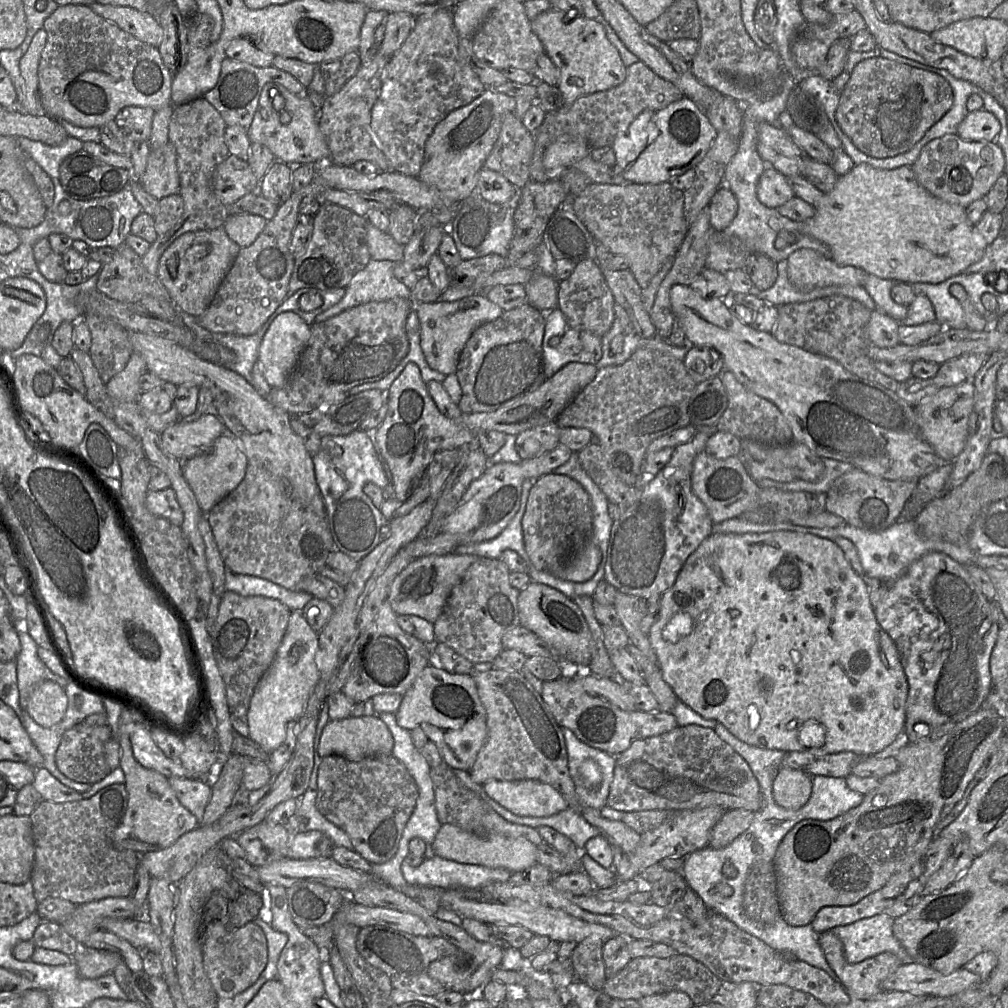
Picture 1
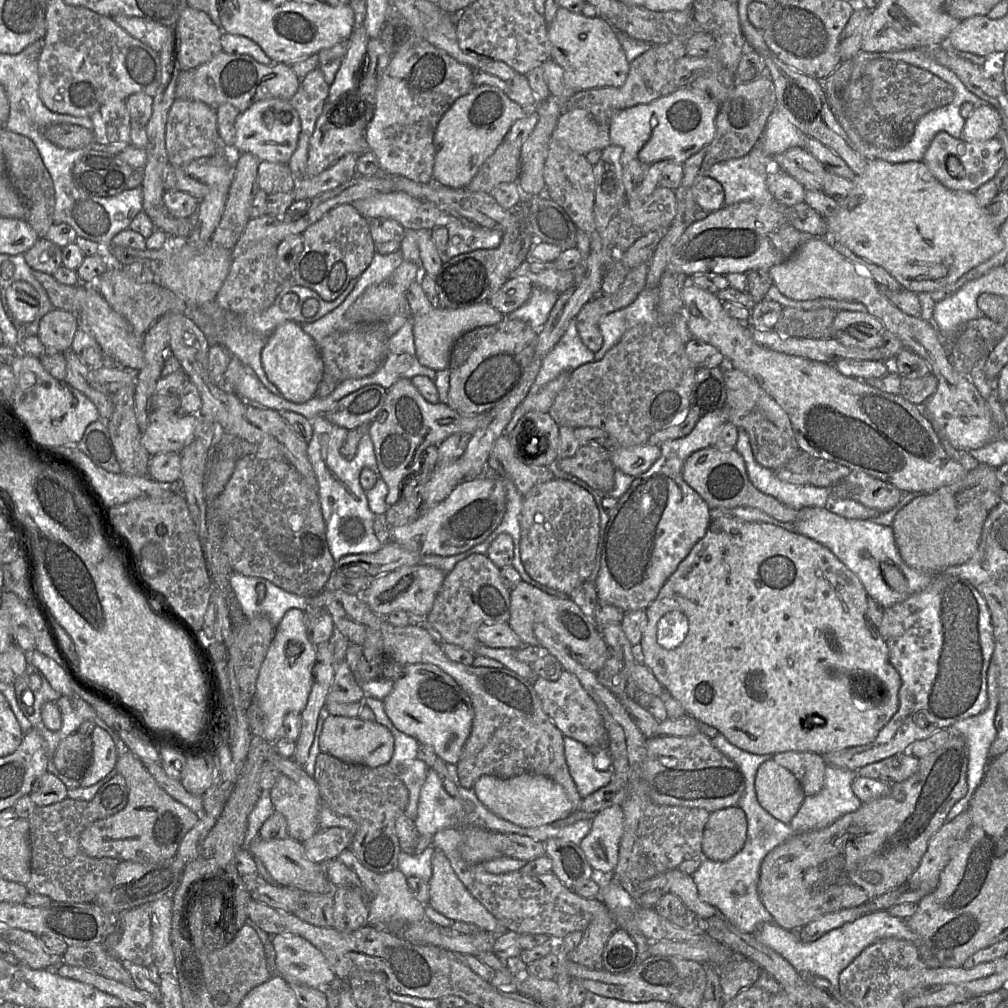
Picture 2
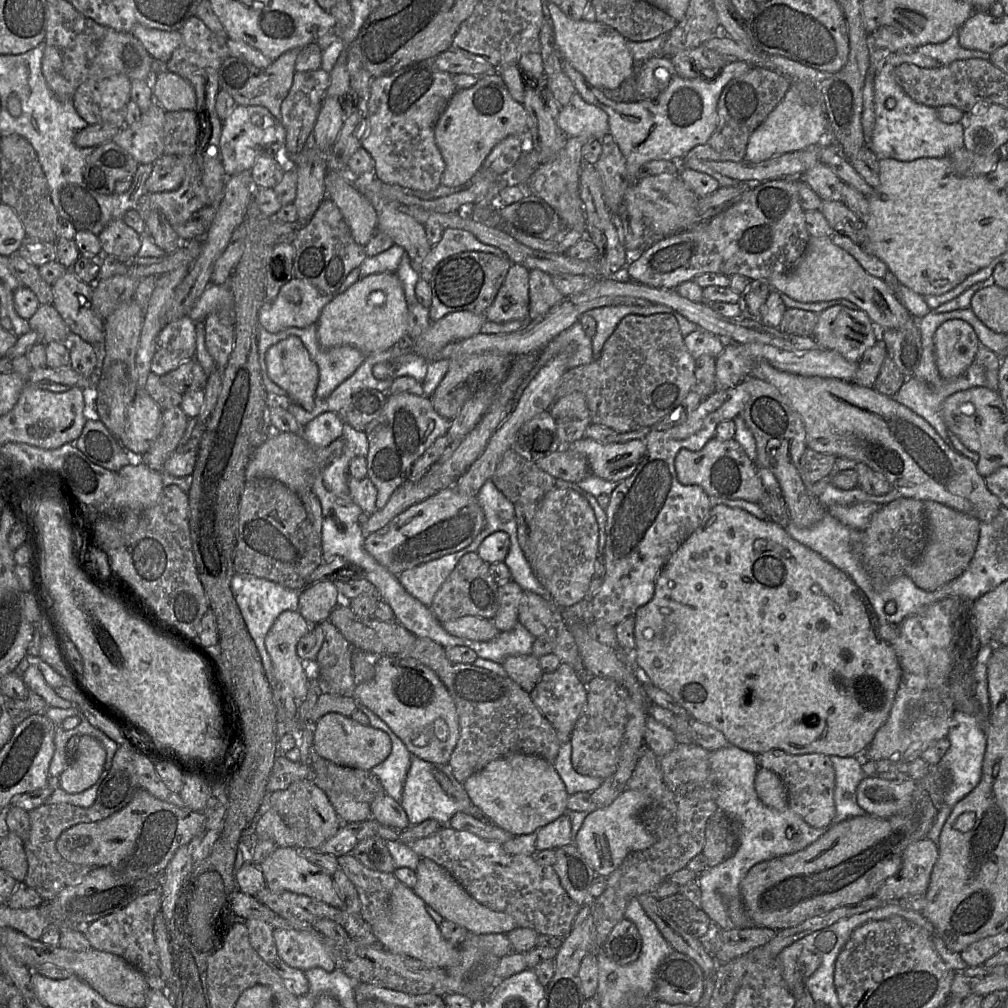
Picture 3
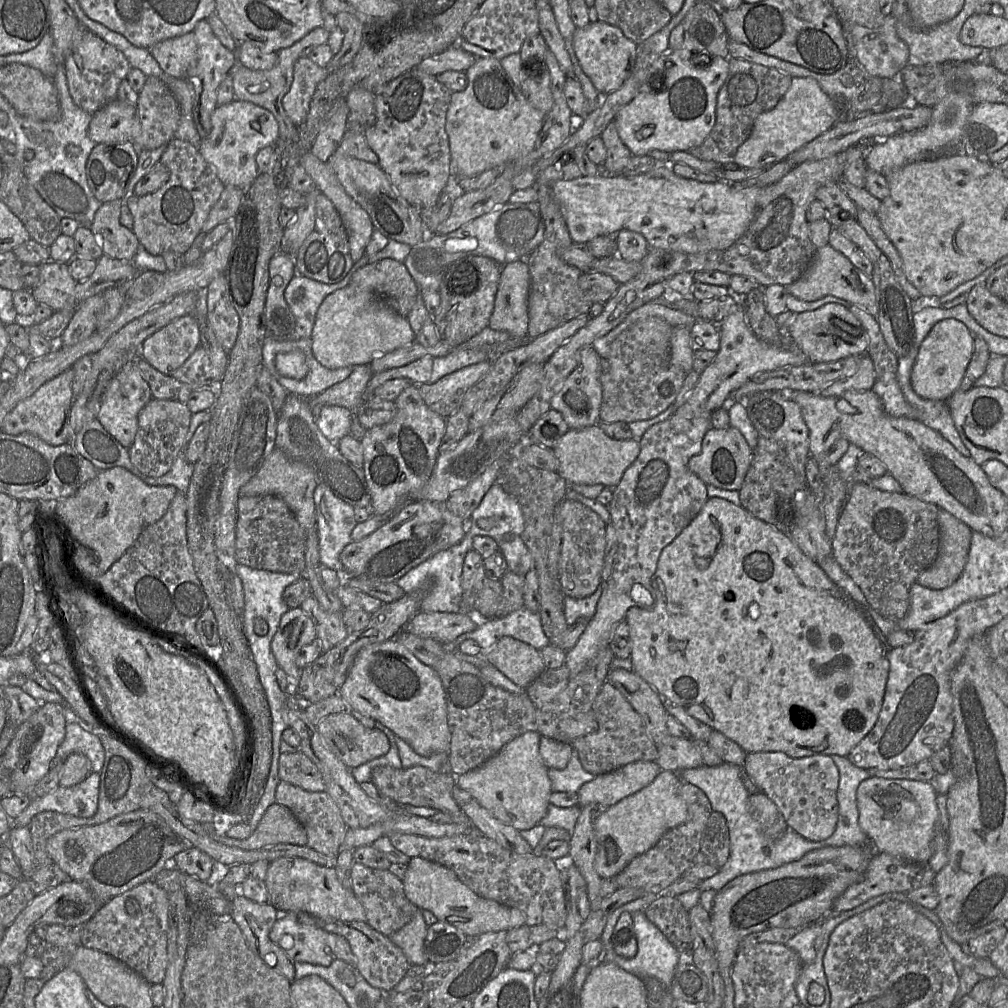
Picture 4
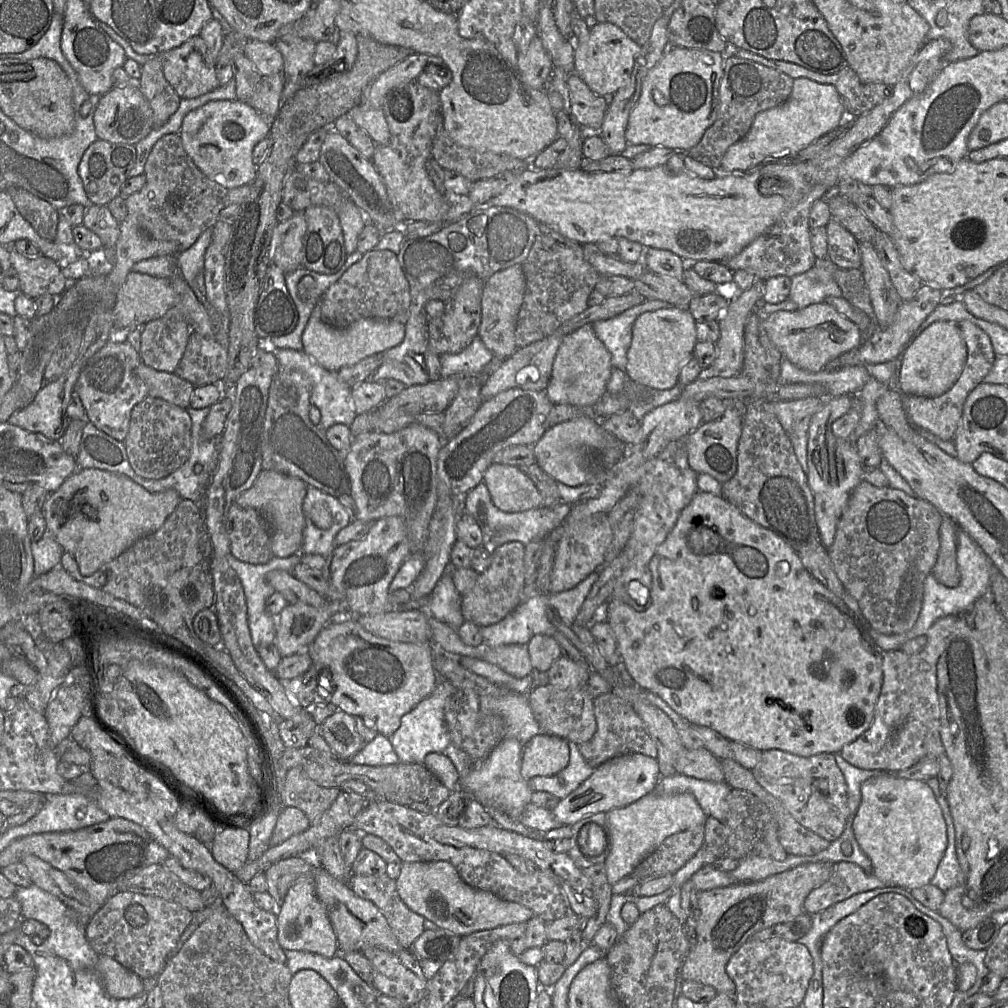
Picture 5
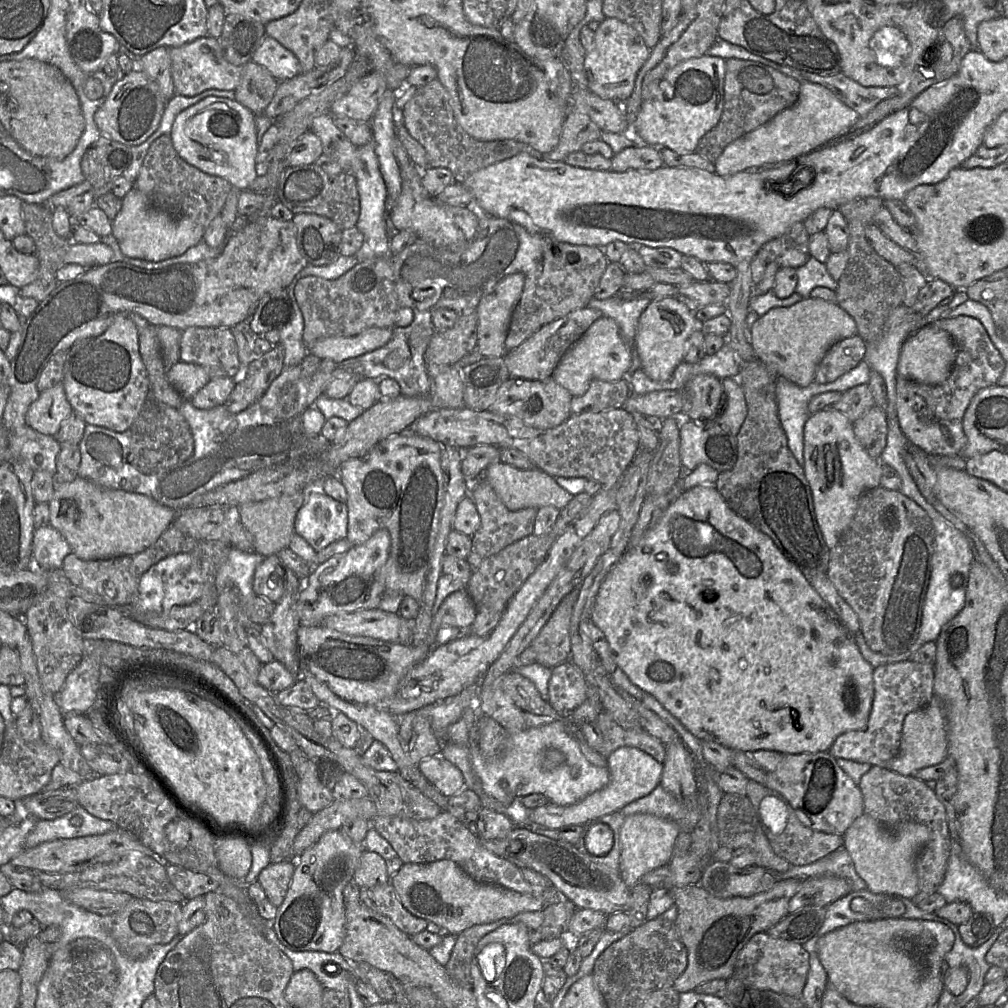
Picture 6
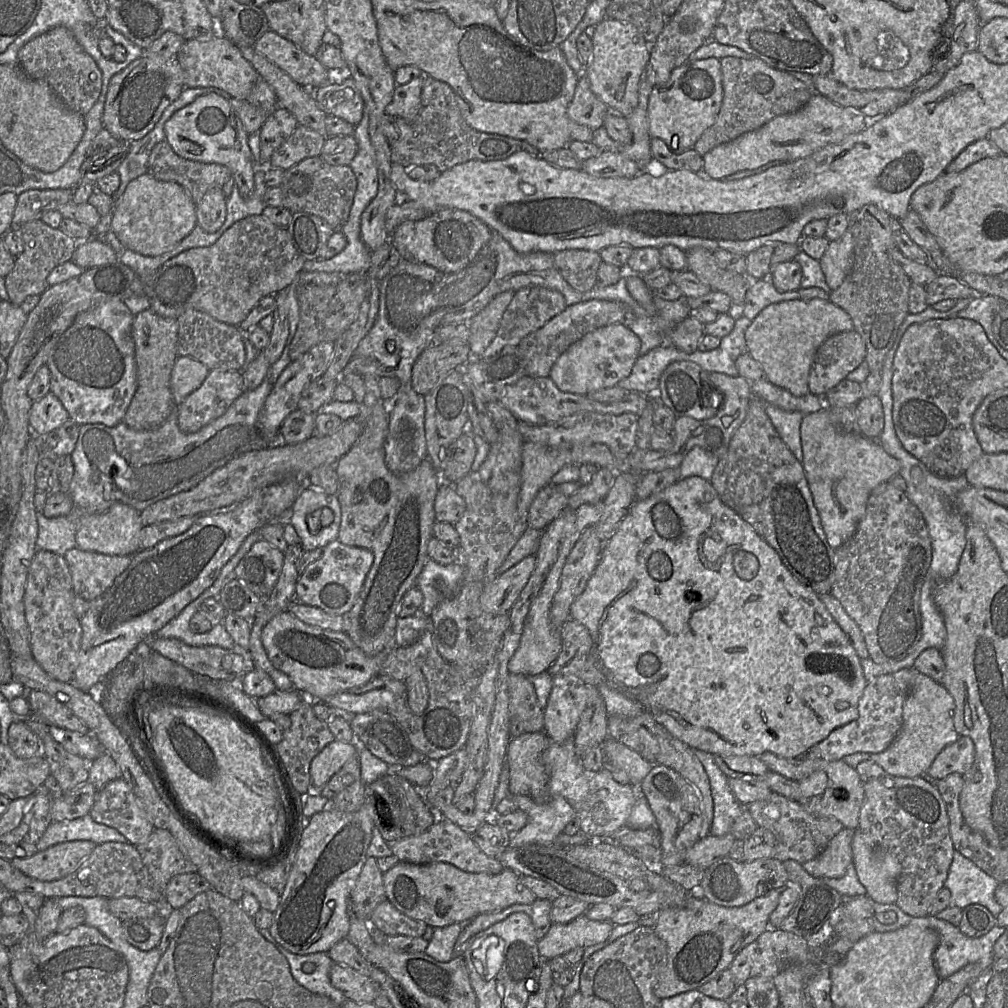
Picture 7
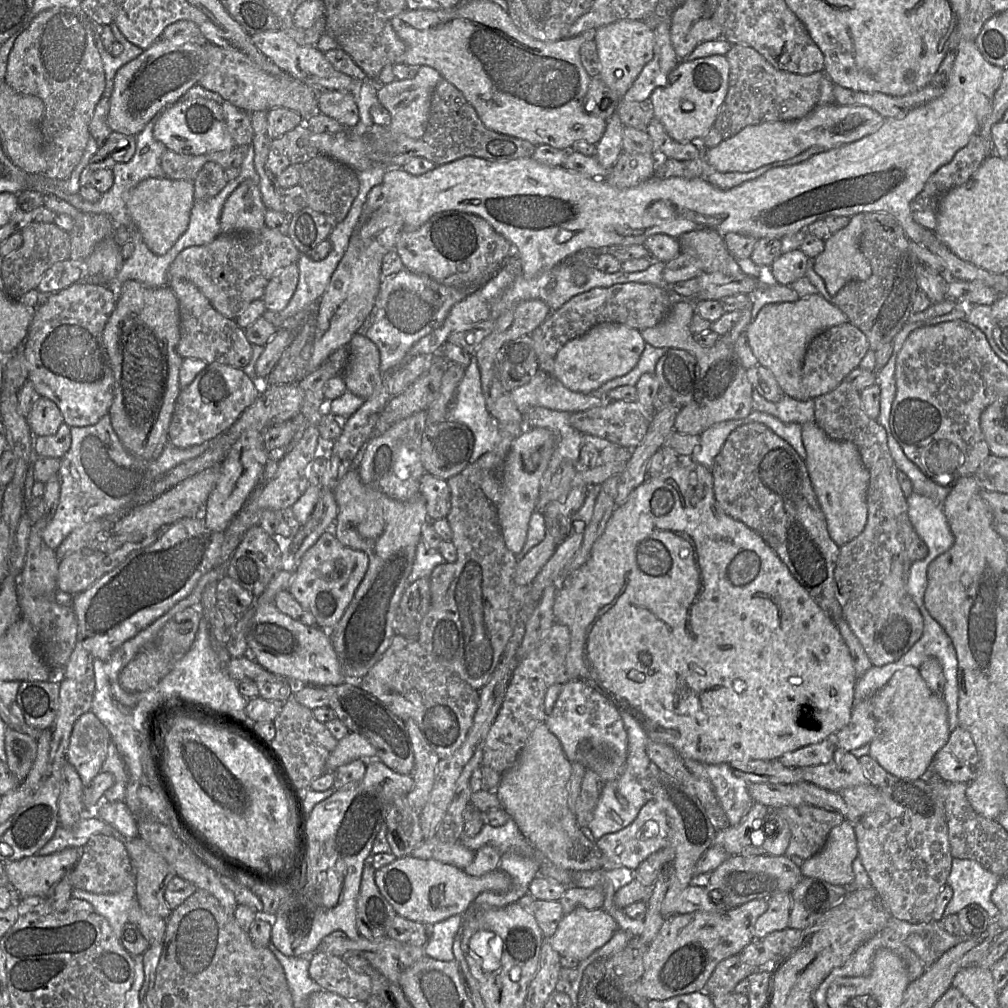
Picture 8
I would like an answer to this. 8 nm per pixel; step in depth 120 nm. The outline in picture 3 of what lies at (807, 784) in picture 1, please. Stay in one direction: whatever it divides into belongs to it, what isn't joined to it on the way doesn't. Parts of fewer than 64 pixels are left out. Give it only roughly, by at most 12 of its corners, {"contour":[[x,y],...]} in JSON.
{"contour":[[758,768],[754,788],[759,800],[788,808],[787,788],[775,772]]}

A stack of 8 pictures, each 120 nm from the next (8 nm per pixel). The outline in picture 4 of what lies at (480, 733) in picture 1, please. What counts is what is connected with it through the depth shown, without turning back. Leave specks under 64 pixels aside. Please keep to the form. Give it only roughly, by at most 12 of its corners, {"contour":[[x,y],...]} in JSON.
{"contour":[[397,640],[338,694],[417,754],[448,753],[441,679]]}

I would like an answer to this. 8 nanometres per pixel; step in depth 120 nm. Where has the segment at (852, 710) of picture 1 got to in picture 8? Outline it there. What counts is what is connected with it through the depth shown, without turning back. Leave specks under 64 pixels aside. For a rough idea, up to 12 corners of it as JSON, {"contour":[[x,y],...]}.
{"contour":[[694,461],[553,604],[566,667],[702,764],[850,721],[835,623]]}

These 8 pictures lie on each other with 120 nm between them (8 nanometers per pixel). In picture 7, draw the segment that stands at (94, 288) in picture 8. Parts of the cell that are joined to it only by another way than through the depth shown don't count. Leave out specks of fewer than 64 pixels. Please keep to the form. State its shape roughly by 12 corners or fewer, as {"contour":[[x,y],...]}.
{"contour":[[79,313],[45,365],[79,426],[123,422],[137,389],[134,315]]}

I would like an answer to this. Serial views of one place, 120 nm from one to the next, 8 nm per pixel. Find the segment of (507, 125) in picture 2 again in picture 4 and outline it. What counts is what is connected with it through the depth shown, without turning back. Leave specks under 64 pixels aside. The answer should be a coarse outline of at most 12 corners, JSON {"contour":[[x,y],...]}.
{"contour":[[476,57],[446,114],[452,179],[535,146],[547,115]]}

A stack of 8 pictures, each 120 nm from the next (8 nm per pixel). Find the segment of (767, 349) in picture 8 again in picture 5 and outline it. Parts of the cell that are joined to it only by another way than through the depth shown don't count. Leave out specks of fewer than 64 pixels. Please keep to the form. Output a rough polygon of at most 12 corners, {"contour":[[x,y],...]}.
{"contour":[[822,302],[763,317],[783,358],[819,372],[863,332]]}

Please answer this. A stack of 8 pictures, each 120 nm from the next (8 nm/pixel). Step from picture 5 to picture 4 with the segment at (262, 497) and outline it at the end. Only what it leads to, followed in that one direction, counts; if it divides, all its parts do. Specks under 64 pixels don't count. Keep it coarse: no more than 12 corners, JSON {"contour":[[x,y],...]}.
{"contour":[[274,448],[239,497],[275,495],[308,532],[318,482]]}

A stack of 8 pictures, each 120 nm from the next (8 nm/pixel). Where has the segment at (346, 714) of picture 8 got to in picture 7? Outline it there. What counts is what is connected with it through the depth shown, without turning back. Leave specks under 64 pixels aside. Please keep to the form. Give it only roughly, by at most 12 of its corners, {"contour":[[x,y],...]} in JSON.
{"contour":[[386,710],[349,715],[359,748],[390,766],[421,761]]}

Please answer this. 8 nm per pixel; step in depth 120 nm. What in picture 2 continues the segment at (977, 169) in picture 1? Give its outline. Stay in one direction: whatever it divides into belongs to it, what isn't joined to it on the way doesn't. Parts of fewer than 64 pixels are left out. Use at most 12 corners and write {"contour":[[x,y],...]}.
{"contour":[[942,131],[922,161],[946,188],[973,192],[995,176],[997,137]]}

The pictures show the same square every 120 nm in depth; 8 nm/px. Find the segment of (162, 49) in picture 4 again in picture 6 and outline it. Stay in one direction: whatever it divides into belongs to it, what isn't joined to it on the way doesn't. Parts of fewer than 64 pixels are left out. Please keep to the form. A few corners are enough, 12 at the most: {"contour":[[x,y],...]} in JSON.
{"contour":[[219,39],[170,49],[176,95],[235,90],[242,67]]}

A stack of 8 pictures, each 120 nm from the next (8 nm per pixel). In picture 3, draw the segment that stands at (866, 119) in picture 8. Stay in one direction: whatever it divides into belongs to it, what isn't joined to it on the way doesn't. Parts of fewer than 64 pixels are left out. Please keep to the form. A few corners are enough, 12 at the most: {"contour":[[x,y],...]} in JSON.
{"contour":[[791,86],[749,138],[744,160],[761,162],[818,146],[823,107]]}

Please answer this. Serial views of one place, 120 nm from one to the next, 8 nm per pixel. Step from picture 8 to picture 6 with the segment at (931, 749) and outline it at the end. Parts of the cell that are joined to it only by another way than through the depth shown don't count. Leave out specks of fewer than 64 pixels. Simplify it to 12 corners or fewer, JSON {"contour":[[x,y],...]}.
{"contour":[[933,697],[908,713],[888,769],[909,776],[948,756],[946,714]]}

